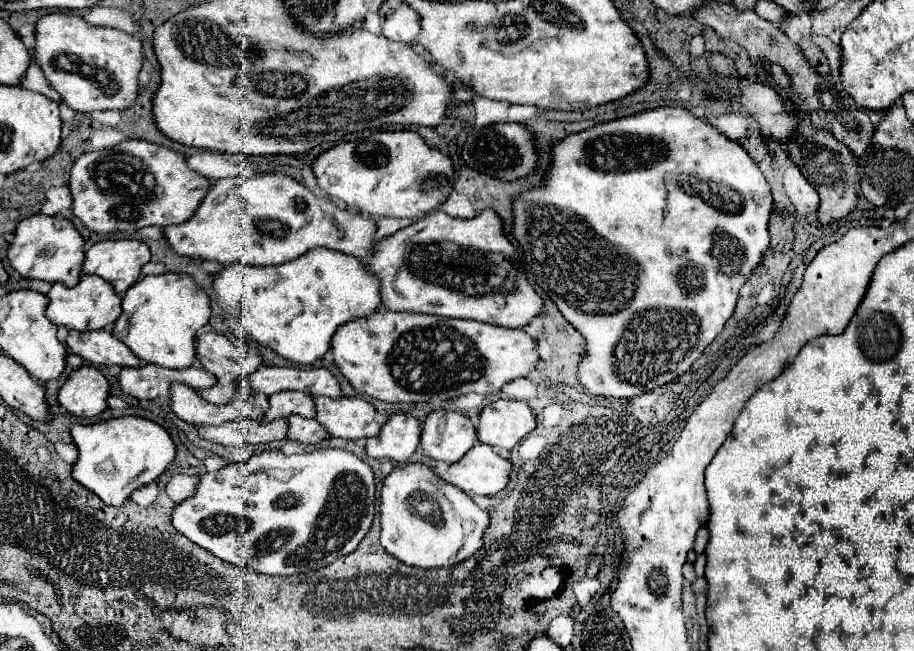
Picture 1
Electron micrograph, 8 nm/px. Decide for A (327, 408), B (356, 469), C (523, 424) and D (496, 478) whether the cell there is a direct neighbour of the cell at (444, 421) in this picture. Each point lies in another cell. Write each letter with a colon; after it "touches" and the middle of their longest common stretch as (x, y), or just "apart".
A: apart
B: apart
C: touches (476, 432)
D: touches (465, 454)

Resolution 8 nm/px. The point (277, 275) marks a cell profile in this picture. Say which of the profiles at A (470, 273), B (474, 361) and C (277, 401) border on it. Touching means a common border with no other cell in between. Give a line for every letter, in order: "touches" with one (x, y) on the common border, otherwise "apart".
A: touches (377, 279)
B: touches (348, 321)
C: apart

